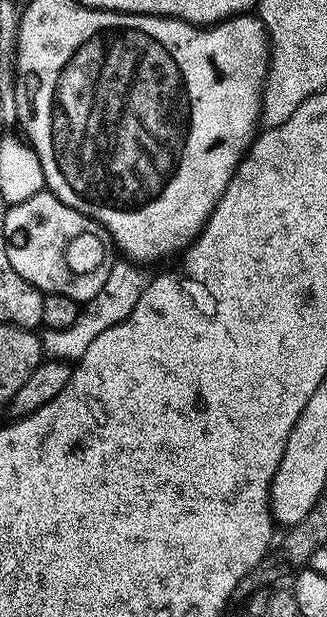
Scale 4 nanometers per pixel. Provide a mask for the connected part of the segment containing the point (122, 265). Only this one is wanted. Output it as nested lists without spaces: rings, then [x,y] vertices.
[[[117,260],[110,268],[110,276],[98,292],[98,296],[83,303],[77,319],[70,328],[64,331],[50,329],[43,331],[42,345],[45,351],[60,360],[78,360],[86,352],[86,348],[90,348],[90,344],[94,344],[94,340],[102,336],[102,332],[106,332],[106,328],[114,328],[114,324],[126,320],[126,316],[134,312],[134,304],[142,300],[142,292],[150,281],[150,274],[143,268],[145,268],[143,265],[132,260]]]

